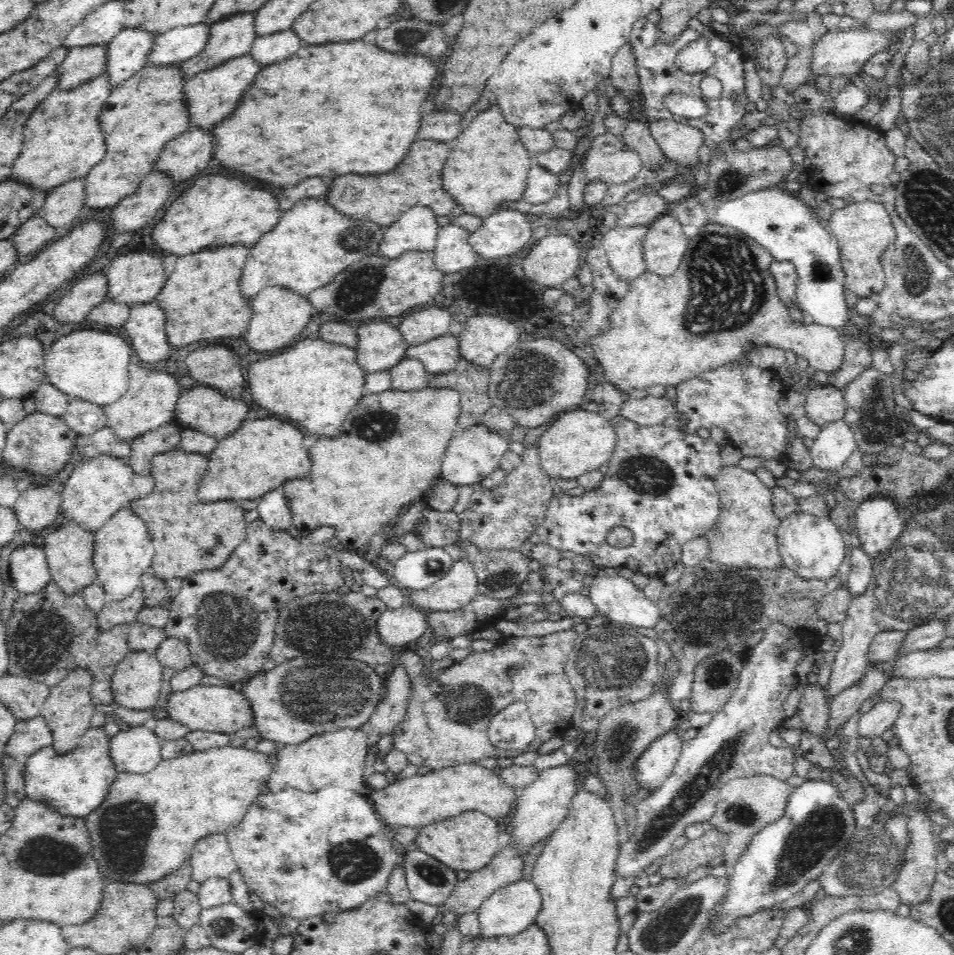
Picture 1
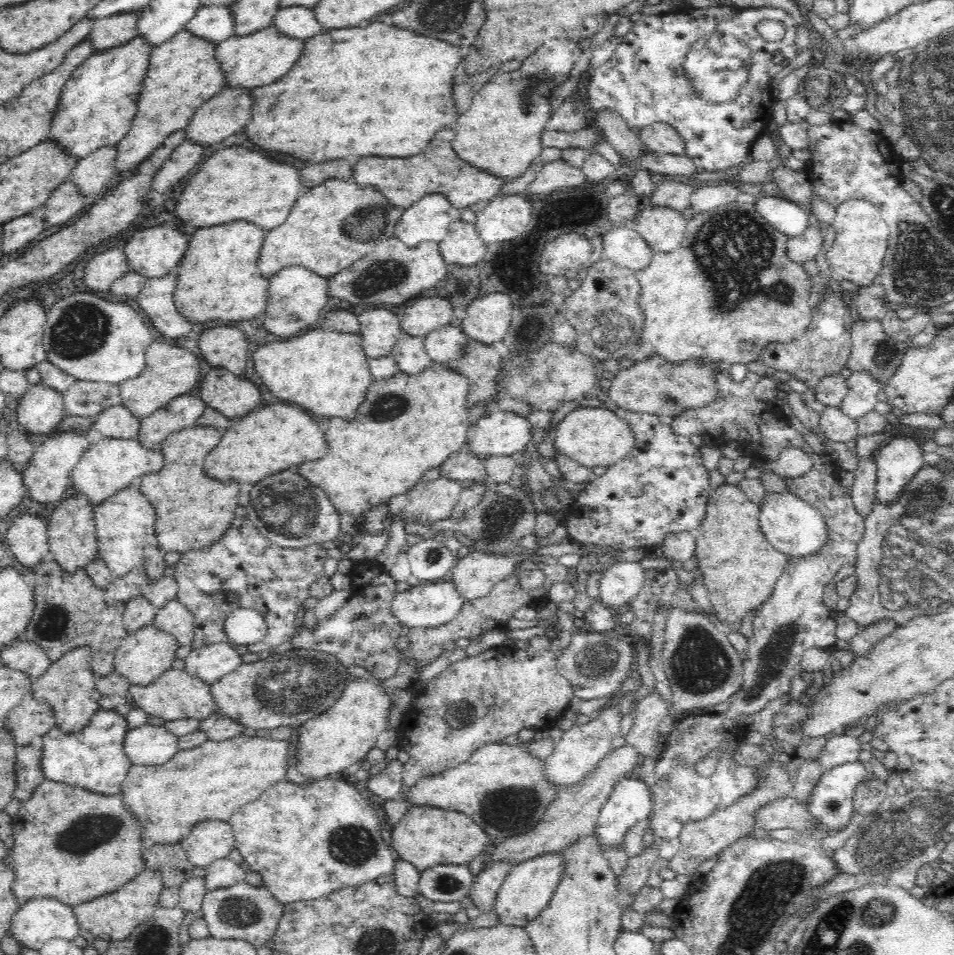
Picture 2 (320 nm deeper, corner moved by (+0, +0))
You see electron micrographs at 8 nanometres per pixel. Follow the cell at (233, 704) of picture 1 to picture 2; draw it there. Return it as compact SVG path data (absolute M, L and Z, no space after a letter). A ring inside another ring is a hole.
M169 669L154 685L148 687L132 686L130 696L136 706L144 710L153 719L160 721L174 721L178 719L196 719L206 721L211 715L220 713L219 704L214 699L211 686L205 684L198 677L190 676L186 670Z

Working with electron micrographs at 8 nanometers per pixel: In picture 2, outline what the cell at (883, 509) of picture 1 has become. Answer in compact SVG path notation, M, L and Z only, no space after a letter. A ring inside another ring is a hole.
M900 435L876 452L875 500L883 506L900 500L906 486L925 466L920 440L917 436Z

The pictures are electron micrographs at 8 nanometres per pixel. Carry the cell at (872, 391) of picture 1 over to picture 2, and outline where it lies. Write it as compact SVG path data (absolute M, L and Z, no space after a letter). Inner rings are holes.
M855 320L851 328L851 353L845 366L851 372L867 372L880 388L892 380L910 347L890 338L881 323Z

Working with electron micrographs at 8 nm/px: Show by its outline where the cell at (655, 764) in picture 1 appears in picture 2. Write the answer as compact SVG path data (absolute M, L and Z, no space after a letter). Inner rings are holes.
M638 771L632 772L632 774L618 780L610 792L608 801L603 804L600 816L596 822L594 832L600 839L602 849L606 852L612 845L622 843L625 834L629 828L632 828L636 822L644 821L650 812L652 812L652 792L650 792L650 786L646 780L639 778Z

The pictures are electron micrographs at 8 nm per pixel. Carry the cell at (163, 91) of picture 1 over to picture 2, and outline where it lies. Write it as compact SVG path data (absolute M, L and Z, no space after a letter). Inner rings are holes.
M182 30L164 44L151 49L147 70L136 94L137 110L133 125L115 146L117 175L126 176L137 170L170 134L185 130L190 117L225 88L224 75L214 60L215 46Z

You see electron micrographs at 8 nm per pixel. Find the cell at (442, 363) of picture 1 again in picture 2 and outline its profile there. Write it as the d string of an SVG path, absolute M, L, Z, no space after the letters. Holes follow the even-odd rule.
M441 326L425 336L425 349L436 363L448 364L450 361L462 358L468 341L461 327Z

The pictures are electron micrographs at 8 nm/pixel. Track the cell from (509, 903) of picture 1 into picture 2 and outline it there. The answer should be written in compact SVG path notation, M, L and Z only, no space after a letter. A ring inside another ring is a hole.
M546 854L513 866L506 875L495 900L495 913L505 926L526 927L550 904L558 881L562 876L563 857L559 854Z

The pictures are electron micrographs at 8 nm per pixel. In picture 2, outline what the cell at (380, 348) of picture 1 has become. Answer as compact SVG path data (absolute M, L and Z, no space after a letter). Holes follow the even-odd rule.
M384 308L364 311L358 315L366 356L384 358L390 355L403 332L399 317Z

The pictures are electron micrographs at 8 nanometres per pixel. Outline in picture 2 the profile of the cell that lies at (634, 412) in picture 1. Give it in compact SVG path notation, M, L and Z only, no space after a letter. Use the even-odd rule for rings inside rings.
M653 353L646 360L634 363L630 368L618 372L611 380L610 404L634 413L662 416L678 416L684 410L702 406L717 397L716 363L690 361L671 365Z

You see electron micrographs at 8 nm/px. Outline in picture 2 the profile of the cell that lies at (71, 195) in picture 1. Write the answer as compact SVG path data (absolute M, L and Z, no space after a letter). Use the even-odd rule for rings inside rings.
M107 146L80 159L69 176L72 184L76 185L80 197L84 199L84 212L95 206L106 193L110 179L117 175L115 162L115 146Z

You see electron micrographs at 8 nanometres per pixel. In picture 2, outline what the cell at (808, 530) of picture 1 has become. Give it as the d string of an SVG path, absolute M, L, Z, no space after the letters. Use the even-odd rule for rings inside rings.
M768 492L761 505L760 526L770 544L789 558L804 559L821 552L828 544L828 525L822 513L791 492Z

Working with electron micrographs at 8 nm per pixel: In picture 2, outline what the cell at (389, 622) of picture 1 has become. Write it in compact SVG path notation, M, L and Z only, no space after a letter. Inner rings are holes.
M448 577L445 580L421 582L409 590L395 594L390 608L392 614L409 629L433 629L450 622L459 613L466 600L458 596L454 584Z

